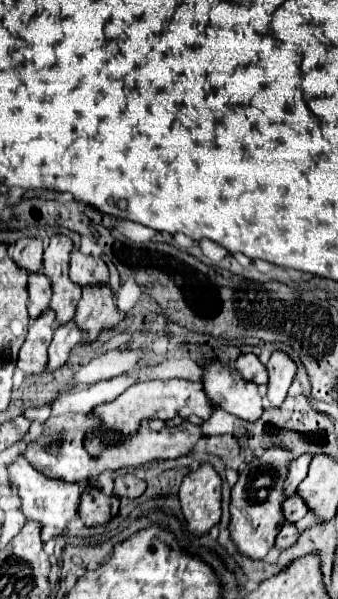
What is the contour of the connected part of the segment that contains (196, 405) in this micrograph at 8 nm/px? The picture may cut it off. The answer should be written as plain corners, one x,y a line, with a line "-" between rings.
185,379
135,383
133,387
123,391
117,399
103,403
91,411
91,415
99,419
101,429
97,433
89,433
89,437
85,437
85,451
93,453
93,457
97,457
97,453
101,453
101,445
105,445
105,437
109,437
109,433
113,433
113,429
117,429
117,433
137,433
137,429
147,419
167,421
167,419
173,419
177,415
179,417
197,415
199,419
207,421
211,411
213,411
211,401
205,397
201,383
193,383
193,381
185,381

